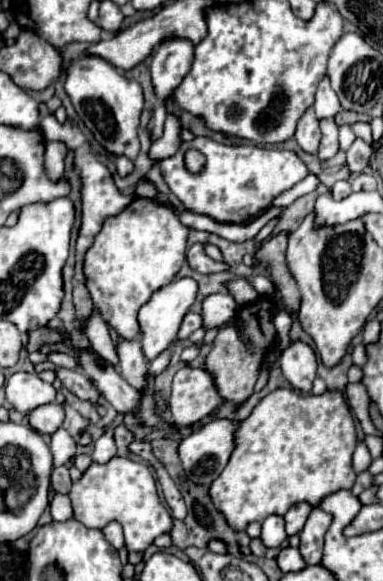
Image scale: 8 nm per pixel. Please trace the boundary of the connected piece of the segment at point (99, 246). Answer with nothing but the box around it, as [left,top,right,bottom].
[84,197,188,339]

